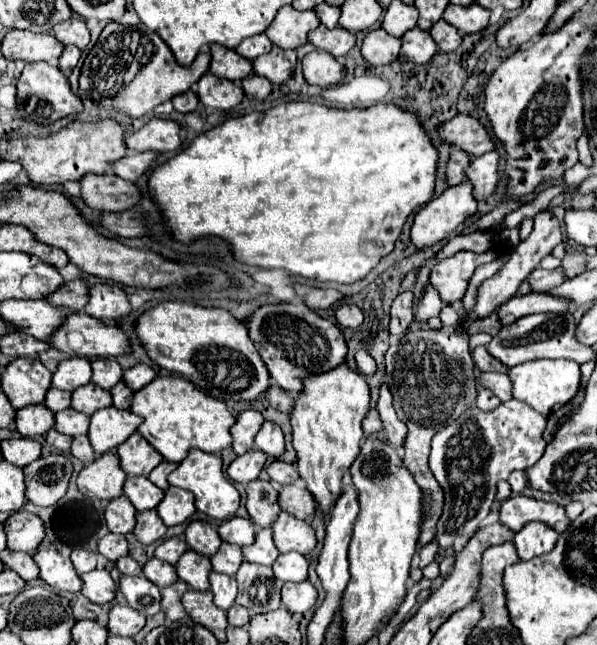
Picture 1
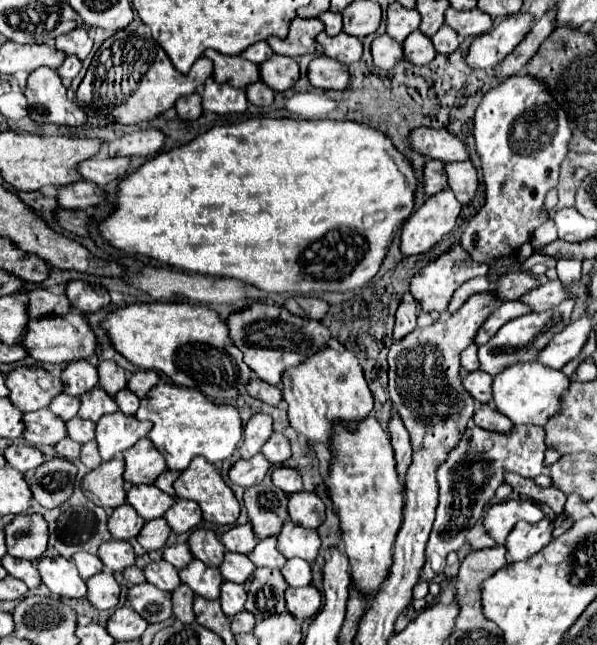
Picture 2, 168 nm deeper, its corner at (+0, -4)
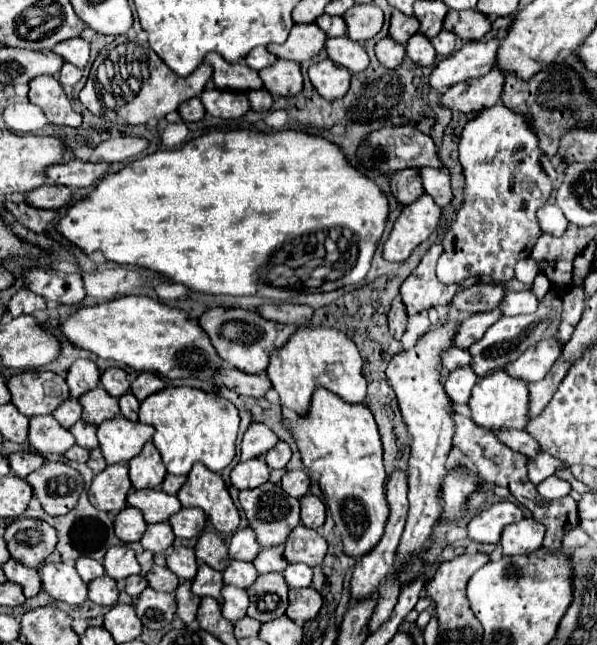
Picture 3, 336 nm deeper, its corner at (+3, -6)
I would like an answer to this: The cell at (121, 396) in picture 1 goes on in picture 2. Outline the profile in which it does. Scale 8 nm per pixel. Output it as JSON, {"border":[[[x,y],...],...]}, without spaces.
{"border":[[[123,388],[119,394],[115,394],[115,402],[117,402],[119,410],[127,416],[133,416],[139,408],[139,398],[135,394],[131,394],[127,388]]]}

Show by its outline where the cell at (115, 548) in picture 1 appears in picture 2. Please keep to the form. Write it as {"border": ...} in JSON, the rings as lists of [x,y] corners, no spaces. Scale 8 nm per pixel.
{"border":[[[109,540],[99,548],[101,562],[111,568],[113,572],[123,572],[127,566],[135,564],[135,552],[129,542],[123,540]]]}

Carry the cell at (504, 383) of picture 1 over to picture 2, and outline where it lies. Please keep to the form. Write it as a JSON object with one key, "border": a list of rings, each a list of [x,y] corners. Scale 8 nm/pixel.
{"border":[[[475,370],[475,372],[469,372],[465,378],[463,378],[463,388],[481,404],[489,404],[491,402],[491,376],[481,372],[481,370]]]}

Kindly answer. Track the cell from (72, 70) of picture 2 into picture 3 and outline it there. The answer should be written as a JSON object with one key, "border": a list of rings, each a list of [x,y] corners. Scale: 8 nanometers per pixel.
{"border":[[[64,62],[62,70],[58,72],[58,80],[60,80],[62,86],[74,86],[80,80],[80,76],[82,76],[80,68],[76,68],[76,66],[68,64],[68,62]]]}

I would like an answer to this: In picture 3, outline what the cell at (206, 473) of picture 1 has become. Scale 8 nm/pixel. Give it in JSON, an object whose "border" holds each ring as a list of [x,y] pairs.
{"border":[[[200,462],[192,466],[184,486],[178,492],[178,500],[186,508],[202,508],[210,524],[222,534],[232,534],[240,524],[238,510],[228,494],[224,480],[220,474],[208,470]]]}

